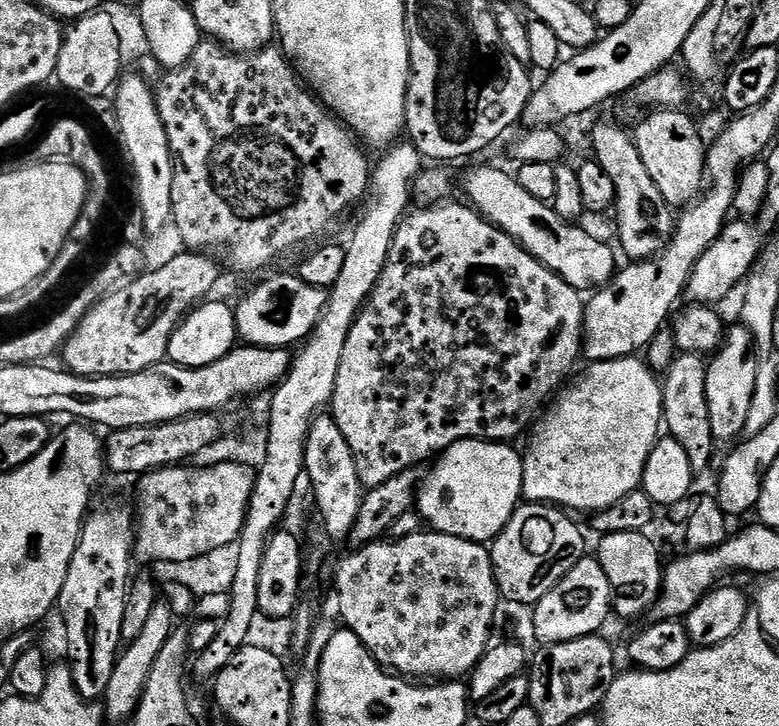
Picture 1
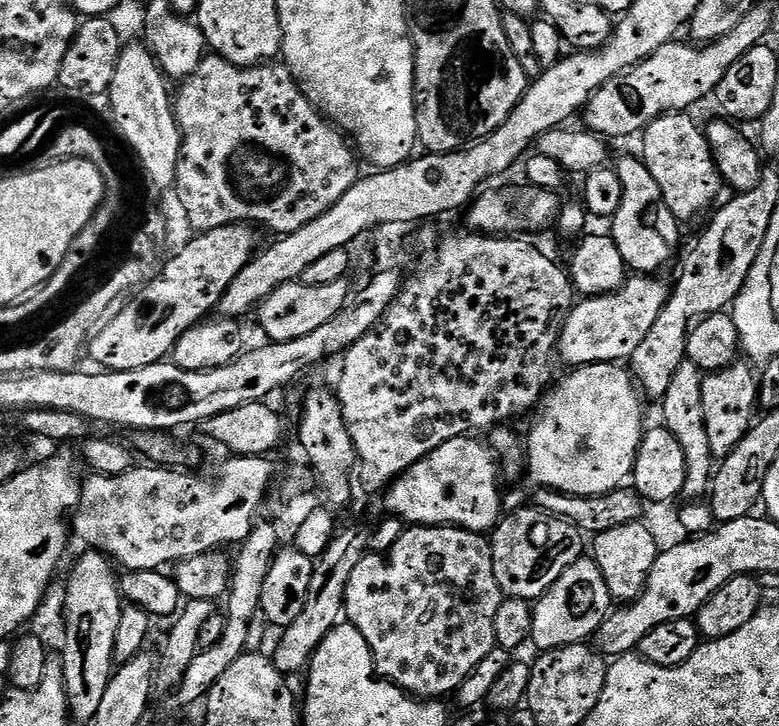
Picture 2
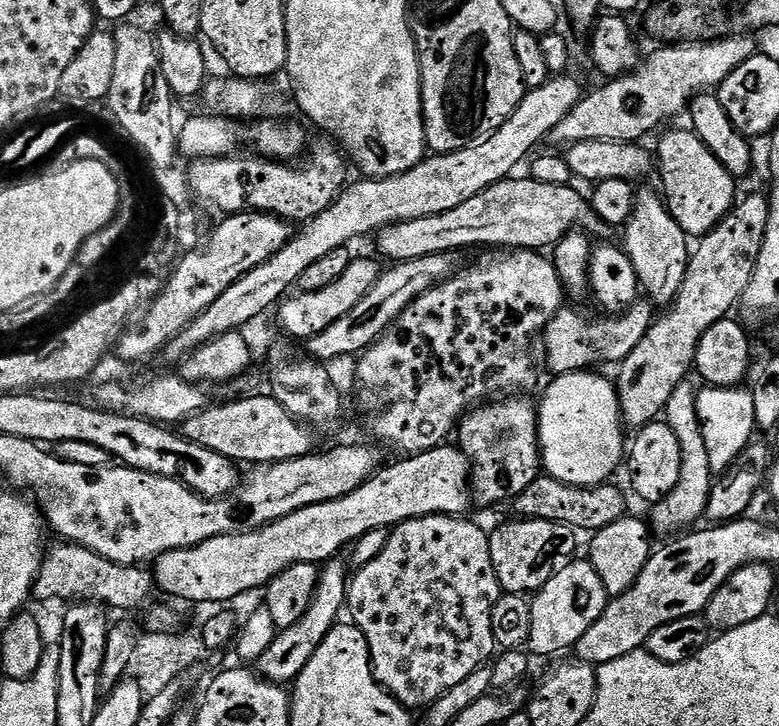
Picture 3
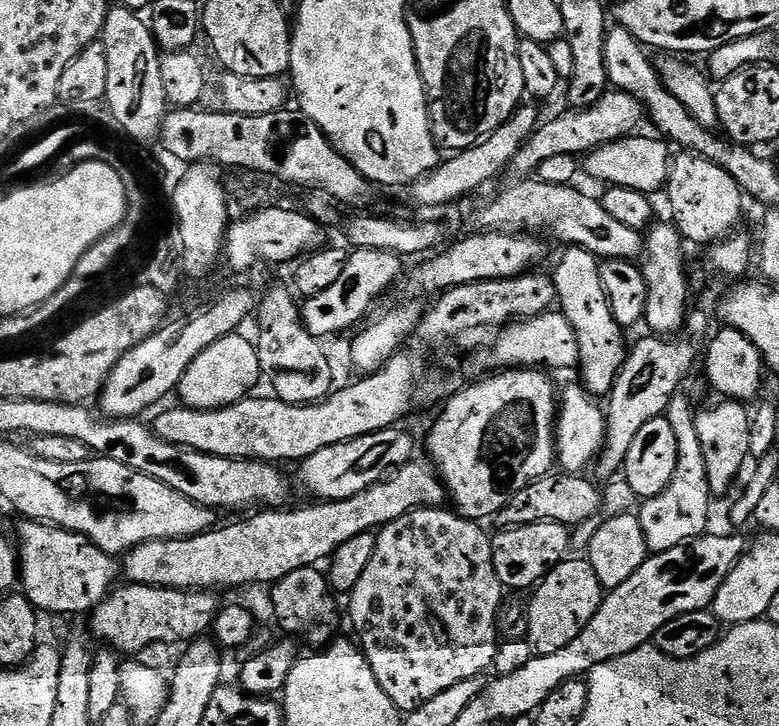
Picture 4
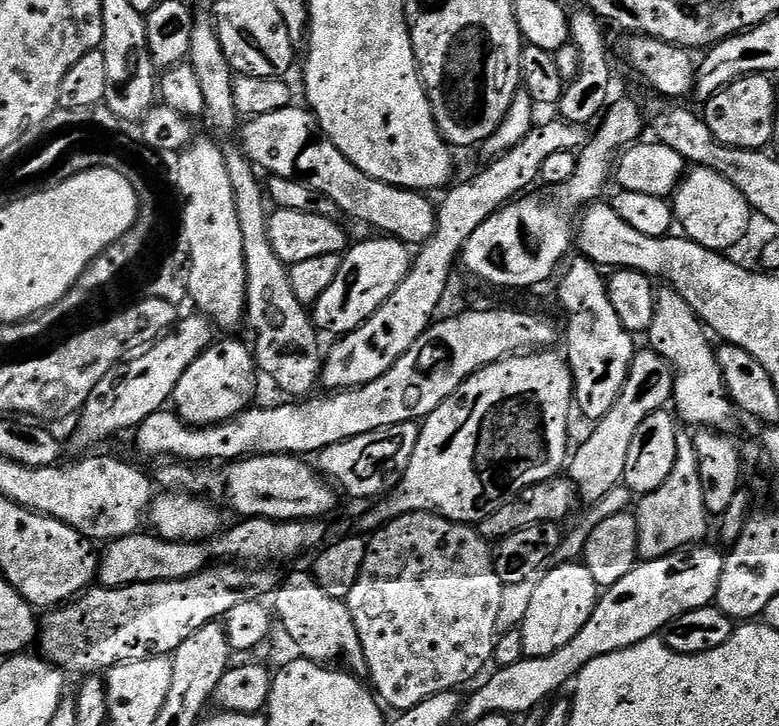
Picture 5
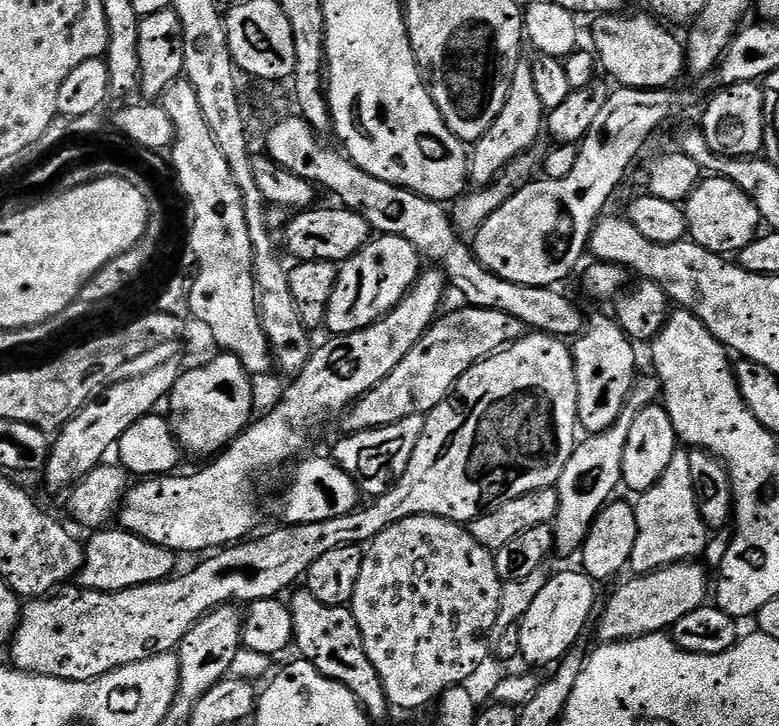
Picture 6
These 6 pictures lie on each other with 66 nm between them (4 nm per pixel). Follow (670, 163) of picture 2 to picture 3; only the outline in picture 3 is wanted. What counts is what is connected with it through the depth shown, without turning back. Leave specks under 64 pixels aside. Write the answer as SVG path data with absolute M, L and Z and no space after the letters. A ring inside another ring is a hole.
M691 130L668 132L660 140L658 168L664 171L664 192L662 199L668 206L668 213L682 226L689 238L703 238L728 217L737 203L737 177L731 176L714 158L714 154Z

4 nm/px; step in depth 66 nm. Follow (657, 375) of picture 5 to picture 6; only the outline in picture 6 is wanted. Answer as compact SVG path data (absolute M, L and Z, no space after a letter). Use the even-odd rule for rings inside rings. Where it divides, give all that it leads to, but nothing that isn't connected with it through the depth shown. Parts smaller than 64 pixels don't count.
M654 374L637 375L618 422L614 422L610 430L593 432L584 438L588 440L581 439L577 443L574 454L570 454L570 462L566 462L562 470L560 481L554 485L558 494L558 514L551 525L556 539L555 551L557 553L572 556L575 552L577 555L583 549L584 540L590 534L596 515L617 495L616 487L618 489L621 487L624 479L622 458L626 454L626 438L630 438L630 426L634 426L634 418L642 410L657 403L661 396L660 379L657 376Z

